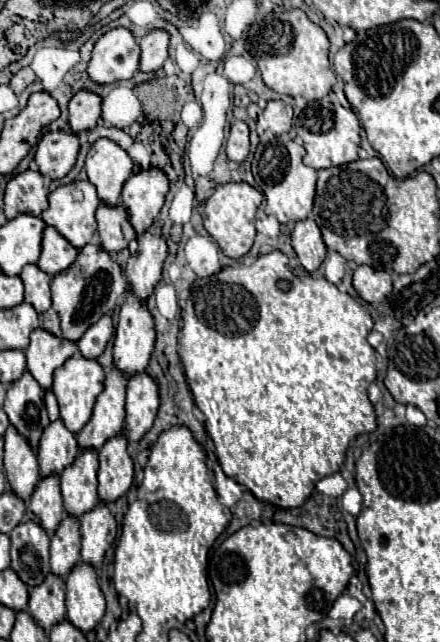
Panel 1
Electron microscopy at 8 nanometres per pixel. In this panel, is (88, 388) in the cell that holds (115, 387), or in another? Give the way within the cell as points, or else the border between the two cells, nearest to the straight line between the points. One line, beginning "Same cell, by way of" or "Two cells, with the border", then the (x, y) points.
Two cells, with the border (76, 436), (90, 421), (96, 400), (104, 391), (106, 376)

